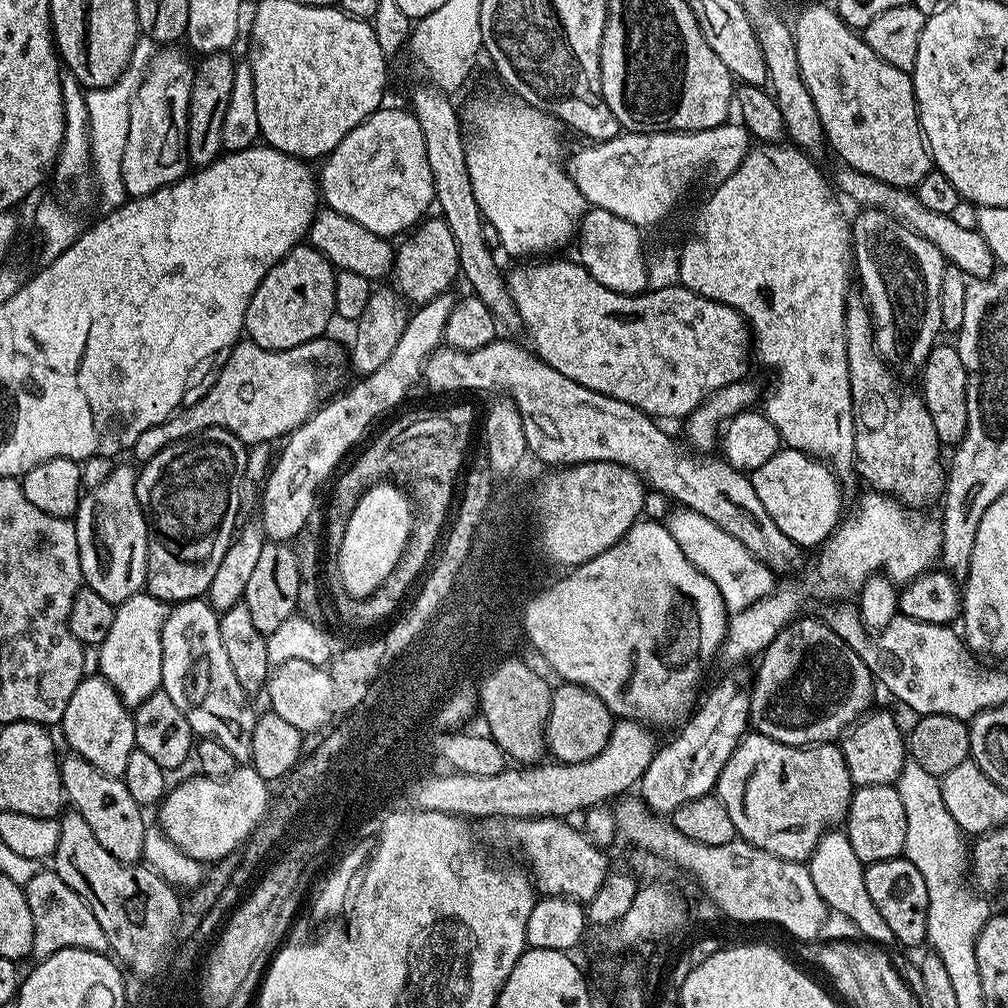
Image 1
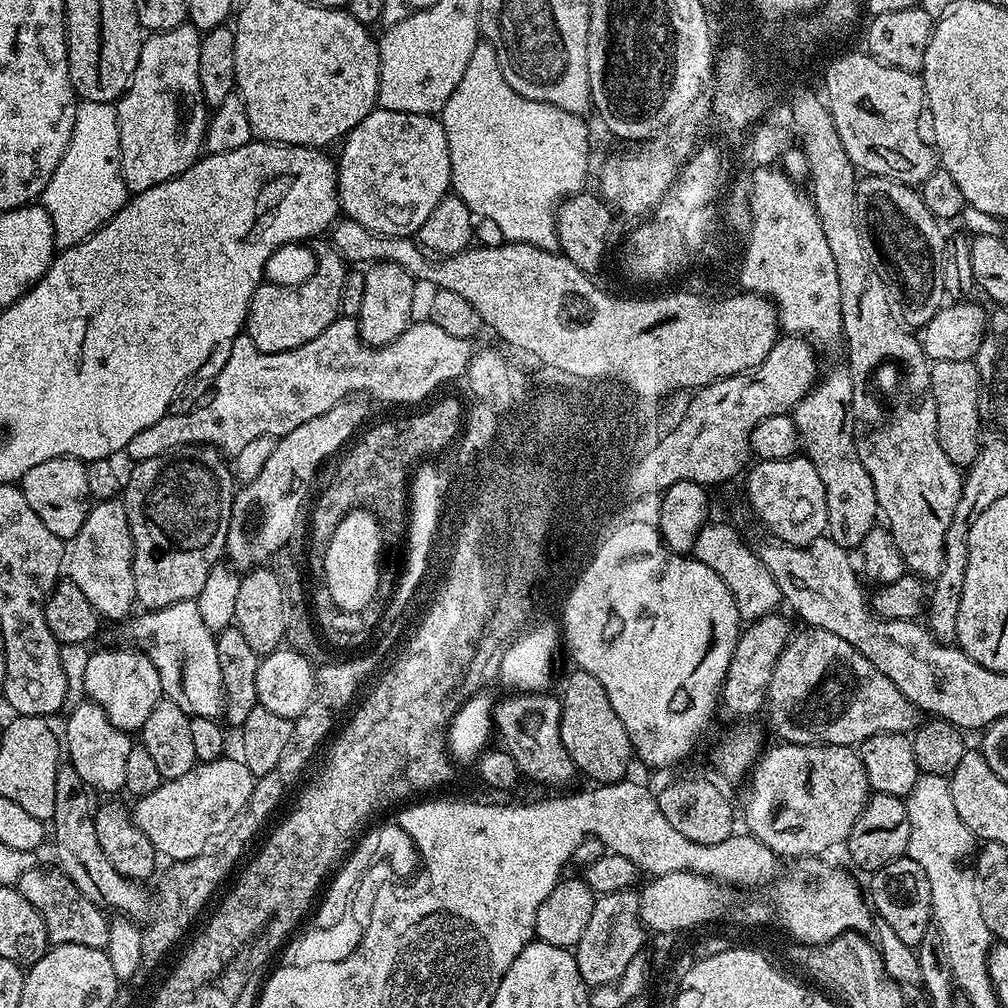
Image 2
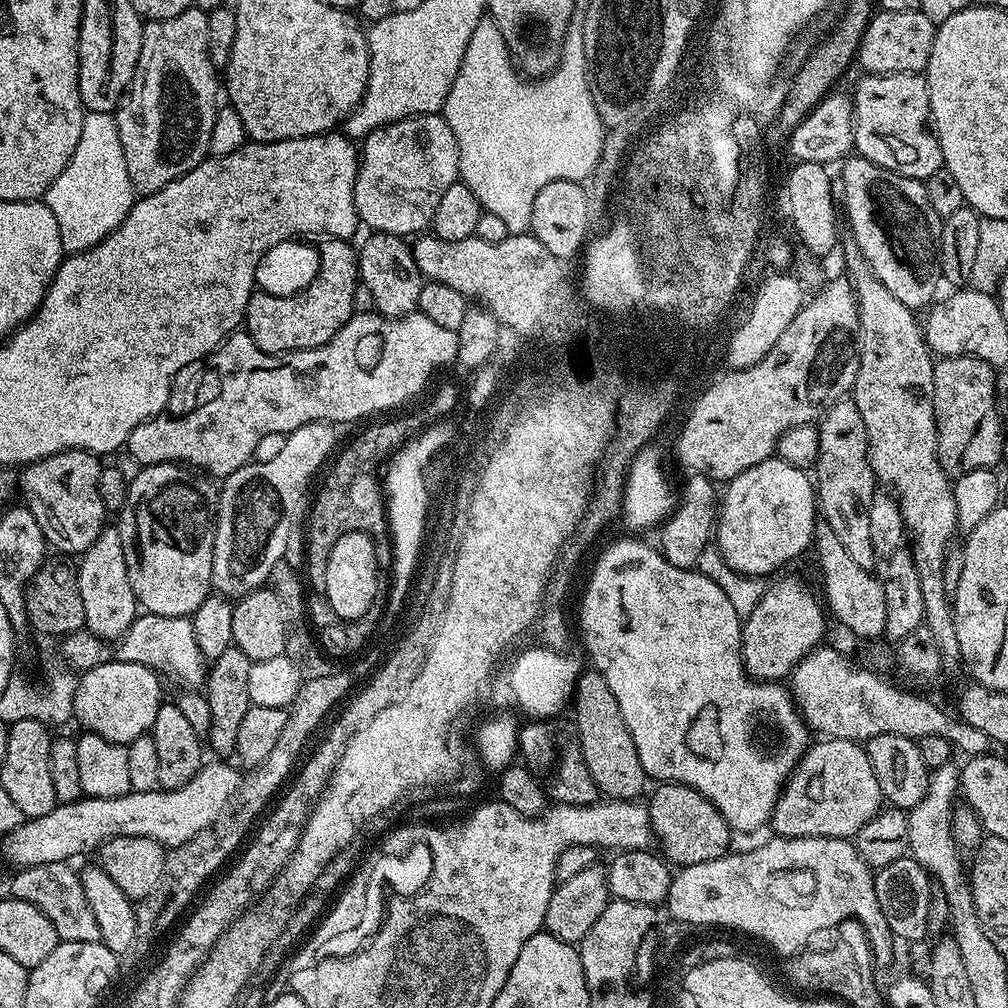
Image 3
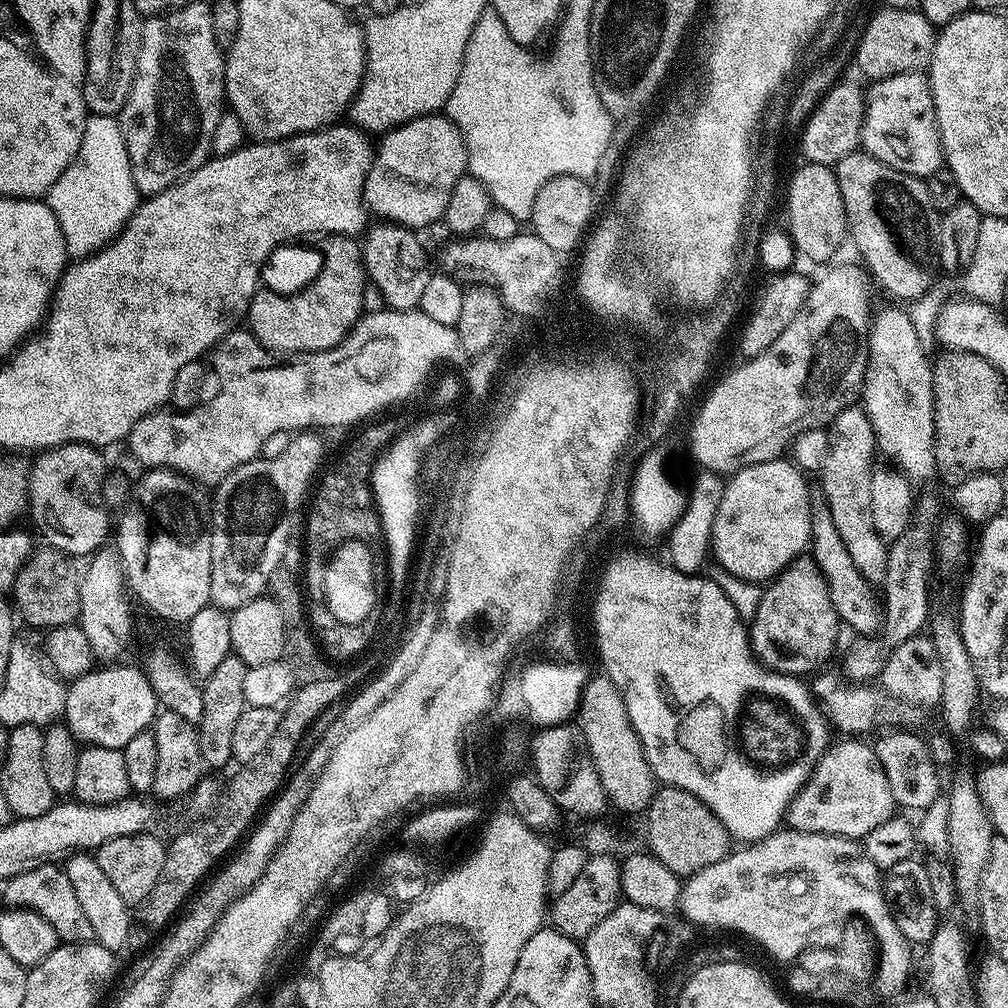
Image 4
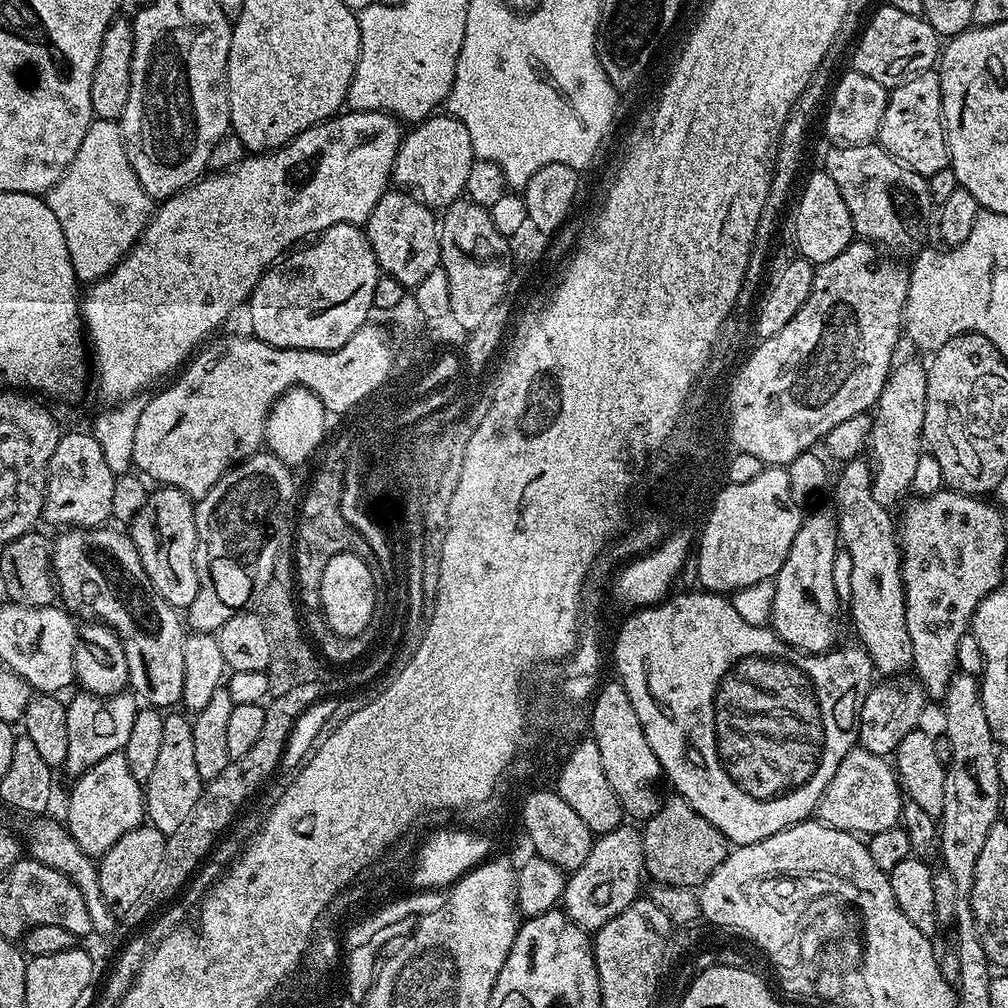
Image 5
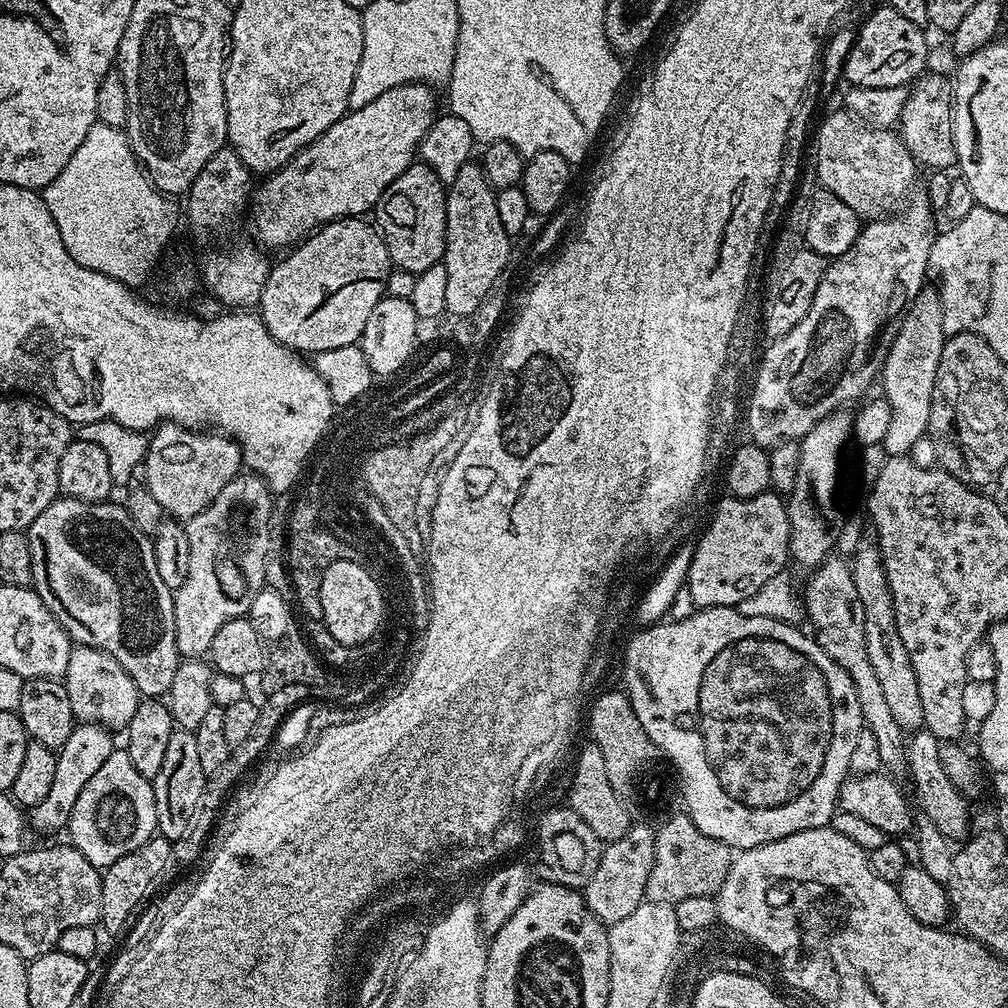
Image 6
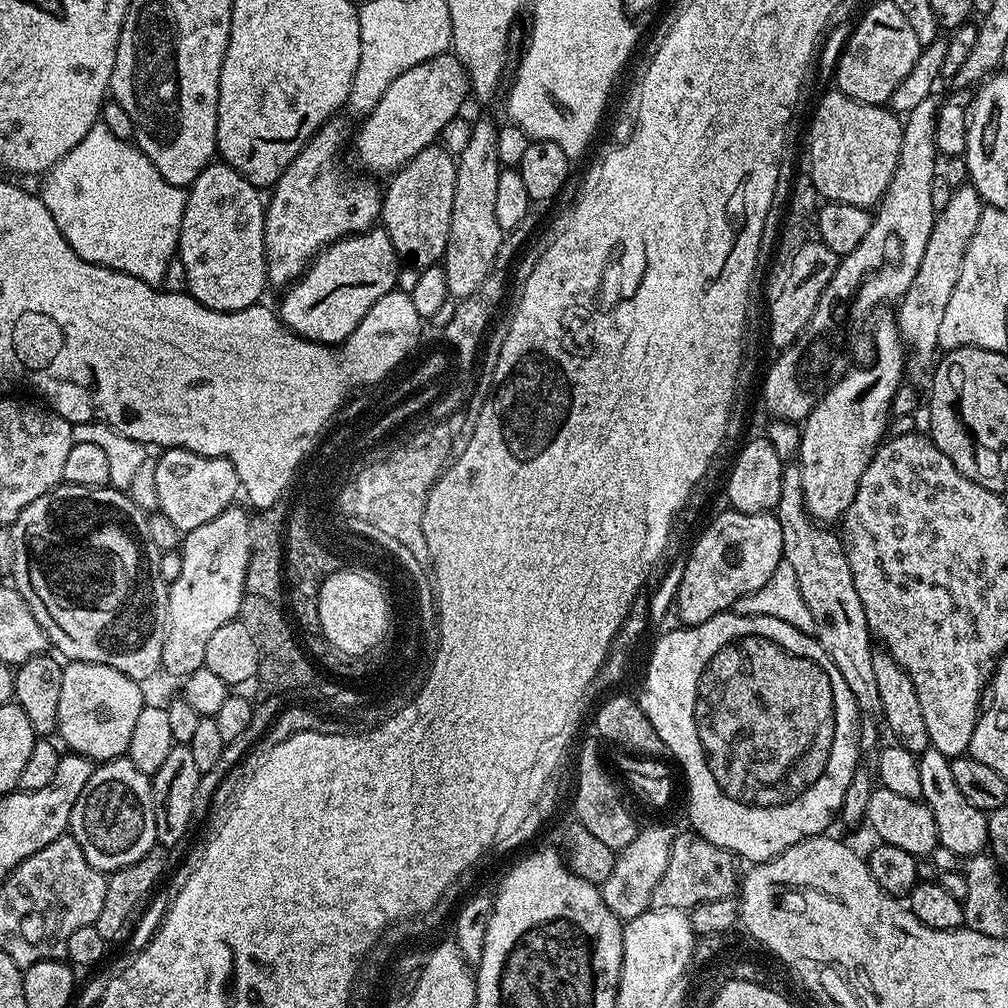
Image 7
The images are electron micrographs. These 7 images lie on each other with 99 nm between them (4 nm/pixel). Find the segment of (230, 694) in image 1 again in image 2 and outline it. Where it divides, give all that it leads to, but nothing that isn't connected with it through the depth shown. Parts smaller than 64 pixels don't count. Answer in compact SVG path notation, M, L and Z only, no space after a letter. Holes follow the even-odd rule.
M196 601L178 602L139 614L123 621L120 636L124 640L121 641L148 655L150 662L154 662L154 670L158 670L163 695L182 706L189 718L219 717L224 710L224 683L218 666L218 646L216 636L202 622Z

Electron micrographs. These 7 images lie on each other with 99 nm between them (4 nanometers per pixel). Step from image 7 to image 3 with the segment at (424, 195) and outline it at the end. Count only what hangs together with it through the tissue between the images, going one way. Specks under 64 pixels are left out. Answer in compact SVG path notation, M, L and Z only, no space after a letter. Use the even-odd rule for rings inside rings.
M372 232L364 245L359 245L360 283L370 290L370 298L374 298L374 309L381 316L395 318L406 316L417 311L416 303L422 286L426 283L418 270L418 262L414 262L414 254L409 241L403 236L395 236L389 232Z

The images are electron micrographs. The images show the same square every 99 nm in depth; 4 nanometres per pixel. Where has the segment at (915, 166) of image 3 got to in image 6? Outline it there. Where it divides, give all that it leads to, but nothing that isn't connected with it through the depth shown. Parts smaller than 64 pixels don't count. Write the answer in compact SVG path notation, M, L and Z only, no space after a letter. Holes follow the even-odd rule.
M923 80L909 91L908 100L902 107L898 135L906 150L910 150L910 154L916 159L917 165L924 167L925 164L925 169L928 170L948 170L956 164L952 133L954 88L949 81L947 84L944 80Z

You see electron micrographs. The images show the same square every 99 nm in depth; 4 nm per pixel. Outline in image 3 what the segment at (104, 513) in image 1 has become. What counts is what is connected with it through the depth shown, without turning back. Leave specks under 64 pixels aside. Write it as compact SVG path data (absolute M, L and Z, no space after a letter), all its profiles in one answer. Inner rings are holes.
M104 527L79 560L76 581L82 594L82 610L86 610L84 627L104 639L123 636L124 631L136 621L138 605L126 570L126 554L122 550L119 527Z

